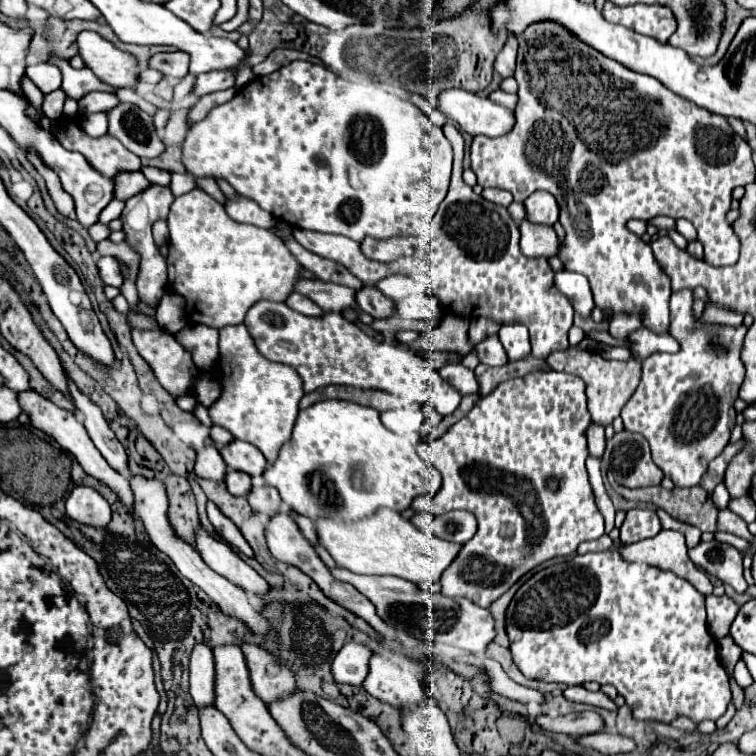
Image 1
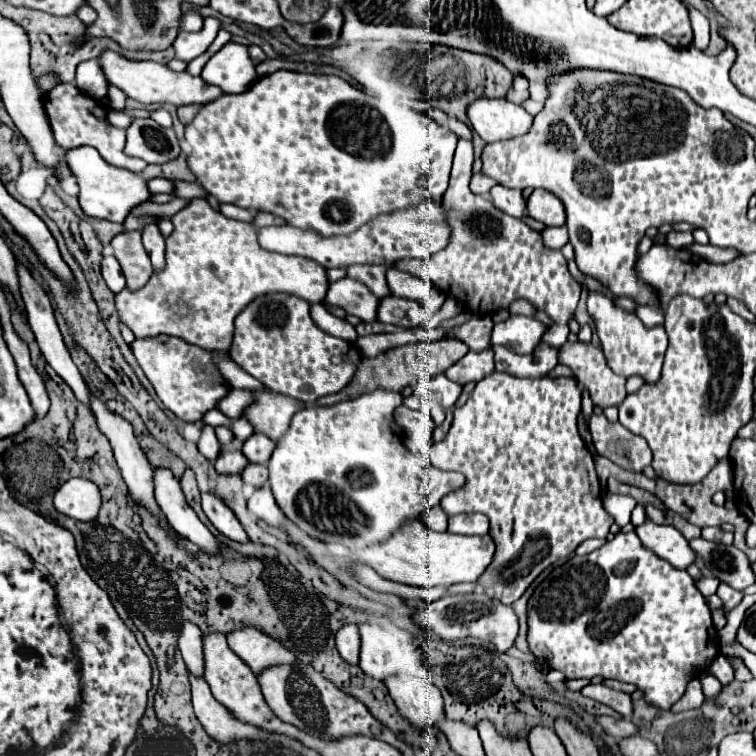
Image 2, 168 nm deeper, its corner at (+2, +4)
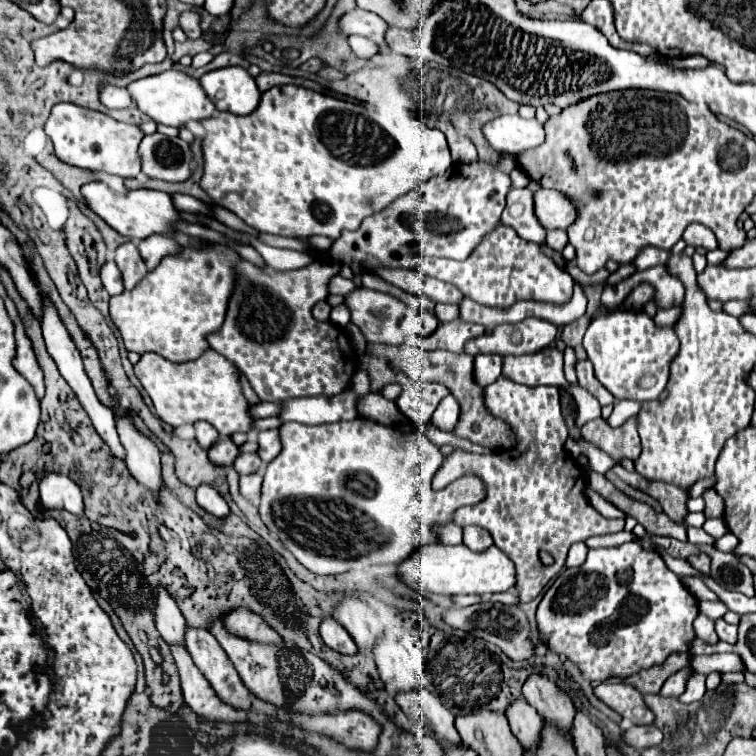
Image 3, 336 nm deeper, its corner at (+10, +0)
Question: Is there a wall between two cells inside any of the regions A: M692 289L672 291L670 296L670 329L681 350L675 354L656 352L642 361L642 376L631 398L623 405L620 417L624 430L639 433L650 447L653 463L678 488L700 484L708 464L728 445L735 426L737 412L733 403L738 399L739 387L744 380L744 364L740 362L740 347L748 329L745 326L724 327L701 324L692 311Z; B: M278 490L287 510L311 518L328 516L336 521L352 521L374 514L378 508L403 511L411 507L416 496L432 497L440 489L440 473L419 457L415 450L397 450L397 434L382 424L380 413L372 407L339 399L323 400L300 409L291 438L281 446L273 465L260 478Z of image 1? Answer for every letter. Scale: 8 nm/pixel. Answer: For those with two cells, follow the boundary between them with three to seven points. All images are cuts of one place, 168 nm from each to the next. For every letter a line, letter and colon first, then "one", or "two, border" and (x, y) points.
A: one
B: one

